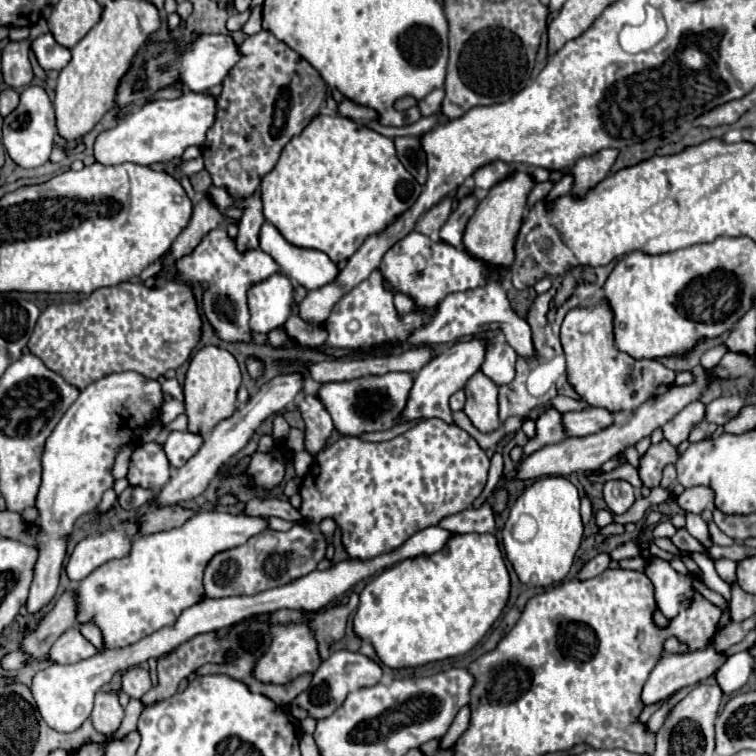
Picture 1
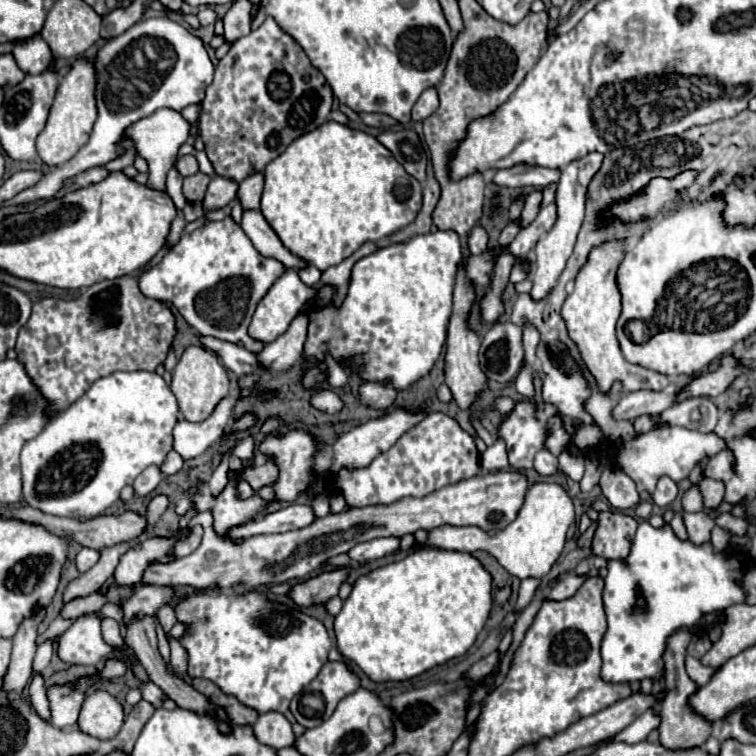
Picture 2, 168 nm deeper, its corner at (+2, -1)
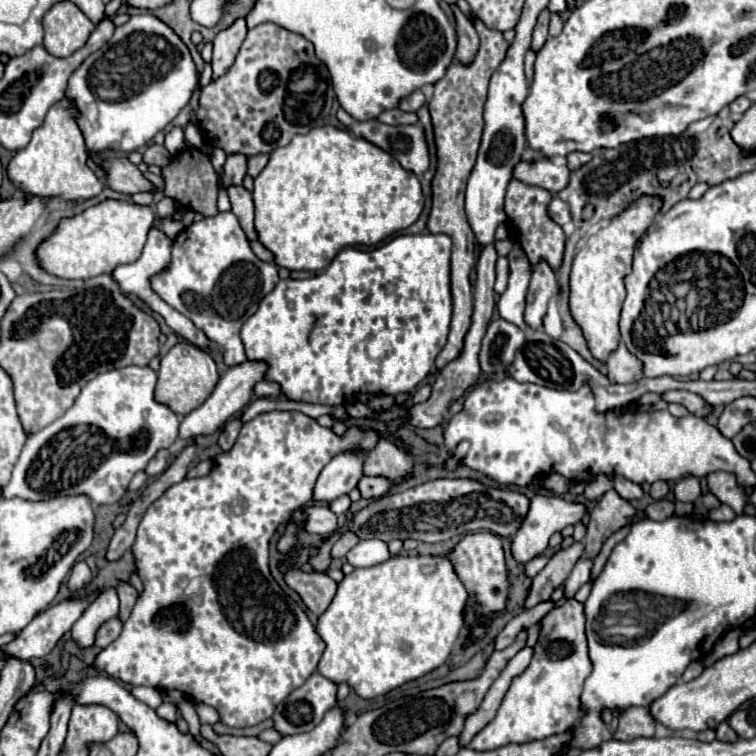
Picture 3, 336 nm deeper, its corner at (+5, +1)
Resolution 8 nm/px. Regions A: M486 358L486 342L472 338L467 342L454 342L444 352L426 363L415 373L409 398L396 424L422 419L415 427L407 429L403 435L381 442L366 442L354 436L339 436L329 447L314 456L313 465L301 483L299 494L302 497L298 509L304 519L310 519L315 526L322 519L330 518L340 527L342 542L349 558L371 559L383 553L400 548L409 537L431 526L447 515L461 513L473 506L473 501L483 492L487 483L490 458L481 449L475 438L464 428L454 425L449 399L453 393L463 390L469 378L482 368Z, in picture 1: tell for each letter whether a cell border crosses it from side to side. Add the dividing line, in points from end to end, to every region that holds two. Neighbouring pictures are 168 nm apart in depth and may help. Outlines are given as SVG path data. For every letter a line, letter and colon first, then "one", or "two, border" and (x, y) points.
A: two, border (423, 420), (437, 416), (446, 422), (452, 423)

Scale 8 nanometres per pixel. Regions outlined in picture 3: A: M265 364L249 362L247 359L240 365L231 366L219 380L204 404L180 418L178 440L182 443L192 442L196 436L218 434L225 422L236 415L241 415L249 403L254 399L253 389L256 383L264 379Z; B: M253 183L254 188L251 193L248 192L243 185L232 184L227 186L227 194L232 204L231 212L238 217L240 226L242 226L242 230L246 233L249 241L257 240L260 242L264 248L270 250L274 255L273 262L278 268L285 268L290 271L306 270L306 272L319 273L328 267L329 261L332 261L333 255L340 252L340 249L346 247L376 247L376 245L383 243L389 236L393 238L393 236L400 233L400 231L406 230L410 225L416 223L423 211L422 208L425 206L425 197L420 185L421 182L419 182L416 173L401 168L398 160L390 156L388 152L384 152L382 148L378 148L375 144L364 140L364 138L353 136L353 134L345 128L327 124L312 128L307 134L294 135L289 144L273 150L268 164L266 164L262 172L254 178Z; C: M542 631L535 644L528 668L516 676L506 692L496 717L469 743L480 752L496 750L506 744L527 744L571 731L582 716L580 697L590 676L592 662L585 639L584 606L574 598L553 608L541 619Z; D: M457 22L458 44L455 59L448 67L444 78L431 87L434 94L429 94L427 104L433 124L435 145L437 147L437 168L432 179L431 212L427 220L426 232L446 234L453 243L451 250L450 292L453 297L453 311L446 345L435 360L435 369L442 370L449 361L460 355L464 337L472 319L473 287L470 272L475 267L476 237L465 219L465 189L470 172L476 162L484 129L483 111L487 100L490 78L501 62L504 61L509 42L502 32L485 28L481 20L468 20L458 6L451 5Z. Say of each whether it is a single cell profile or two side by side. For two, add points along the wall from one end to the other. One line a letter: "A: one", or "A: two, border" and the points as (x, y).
A: one
B: two, border (251, 193), (254, 209), (252, 227), (255, 230), (257, 239)
C: one
D: two, border (474, 22), (475, 32), (479, 38), (477, 52), (469, 64), (464, 64), (454, 59)

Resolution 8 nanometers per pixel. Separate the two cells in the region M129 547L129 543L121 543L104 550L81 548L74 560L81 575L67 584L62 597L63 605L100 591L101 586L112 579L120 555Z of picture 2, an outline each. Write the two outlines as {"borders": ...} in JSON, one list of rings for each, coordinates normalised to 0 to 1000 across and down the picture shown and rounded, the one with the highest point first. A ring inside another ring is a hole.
{"borders":[[[[160,718],[132,728],[134,738],[116,757],[107,758],[106,762],[89,772],[83,783],[83,800],[91,799],[102,791],[114,791],[119,786],[132,782],[134,775],[148,766],[153,745],[157,745],[159,734],[168,729],[171,718]]],[[[110,724],[103,731],[98,743],[106,758],[116,757],[134,738],[132,728],[124,728],[124,725]]]]}

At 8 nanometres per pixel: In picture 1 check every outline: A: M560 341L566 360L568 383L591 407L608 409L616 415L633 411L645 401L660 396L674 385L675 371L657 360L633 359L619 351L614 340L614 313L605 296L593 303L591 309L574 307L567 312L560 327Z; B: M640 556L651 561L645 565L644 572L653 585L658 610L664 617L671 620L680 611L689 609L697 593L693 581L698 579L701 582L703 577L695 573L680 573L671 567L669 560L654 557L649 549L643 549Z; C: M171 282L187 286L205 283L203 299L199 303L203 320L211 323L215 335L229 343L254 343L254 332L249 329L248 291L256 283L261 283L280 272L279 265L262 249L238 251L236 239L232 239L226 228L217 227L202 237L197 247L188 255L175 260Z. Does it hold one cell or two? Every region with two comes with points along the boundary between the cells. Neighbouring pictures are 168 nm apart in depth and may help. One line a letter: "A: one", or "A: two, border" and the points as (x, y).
A: one
B: one
C: one

